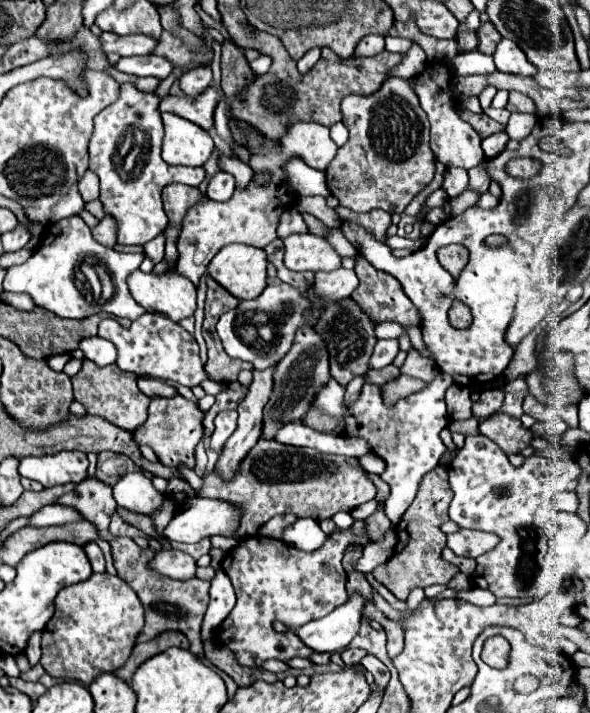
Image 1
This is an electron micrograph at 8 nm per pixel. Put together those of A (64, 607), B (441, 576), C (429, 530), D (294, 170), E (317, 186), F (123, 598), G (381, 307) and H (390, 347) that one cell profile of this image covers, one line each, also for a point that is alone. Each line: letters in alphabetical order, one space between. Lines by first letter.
A F
B C
D E
G
H

